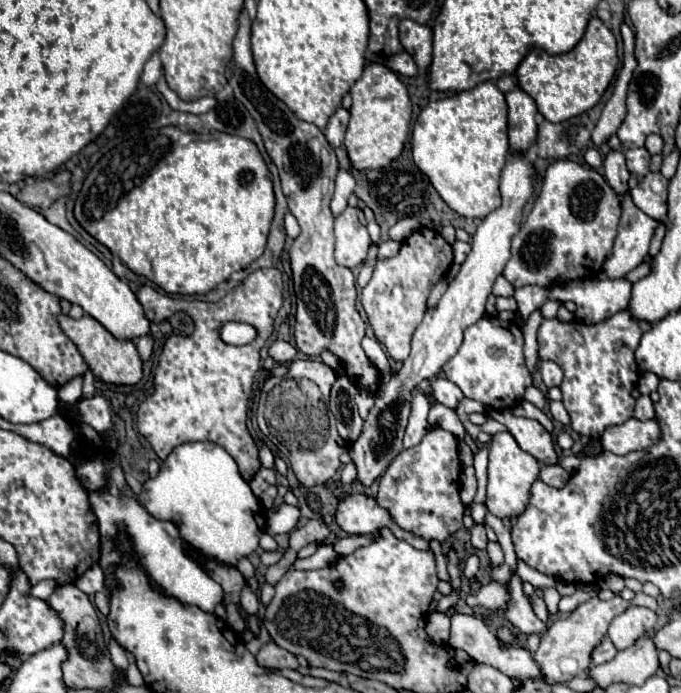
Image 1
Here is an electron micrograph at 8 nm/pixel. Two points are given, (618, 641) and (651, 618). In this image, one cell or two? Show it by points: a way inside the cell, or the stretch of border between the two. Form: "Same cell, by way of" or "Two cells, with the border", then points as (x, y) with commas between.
Same cell, by way of (623, 642), (638, 621)

